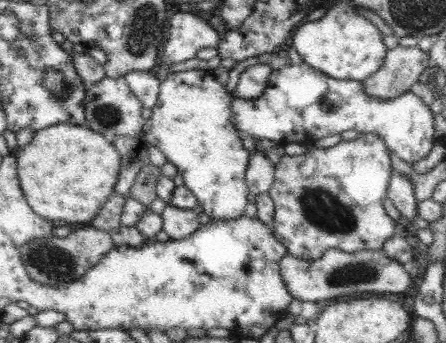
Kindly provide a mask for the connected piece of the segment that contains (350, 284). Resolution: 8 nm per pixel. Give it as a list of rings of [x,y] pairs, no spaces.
[[[327,249],[321,258],[311,261],[300,260],[287,254],[280,260],[279,272],[294,299],[311,302],[330,302],[341,296],[371,292],[406,292],[414,276],[409,267],[391,259],[383,249],[363,249],[354,253],[343,252],[341,249]]]

